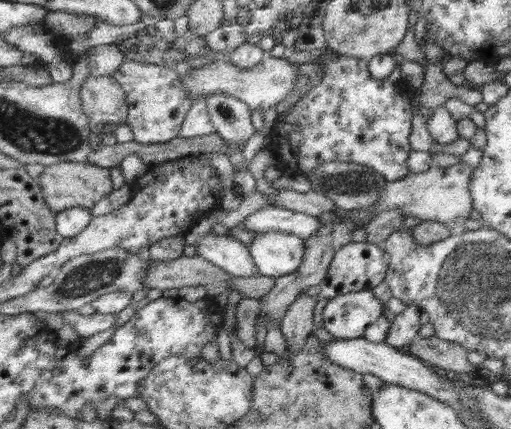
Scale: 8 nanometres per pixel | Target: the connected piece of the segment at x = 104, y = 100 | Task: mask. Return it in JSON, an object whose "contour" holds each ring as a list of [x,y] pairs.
{"contour":[[[90,75],[80,94],[87,117],[95,129],[103,123],[127,124],[128,98],[120,83],[107,75]]]}

